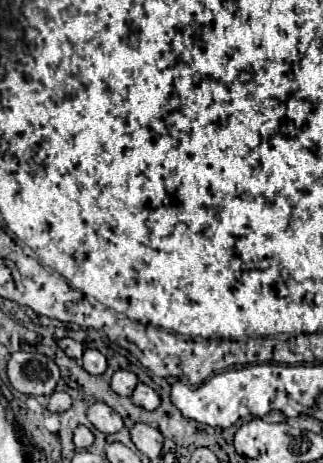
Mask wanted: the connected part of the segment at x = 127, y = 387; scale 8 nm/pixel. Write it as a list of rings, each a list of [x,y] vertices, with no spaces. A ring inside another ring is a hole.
[[[116,370],[114,376],[112,376],[112,382],[110,382],[110,388],[120,394],[120,396],[132,396],[134,388],[138,384],[138,378],[134,372],[130,370]]]

